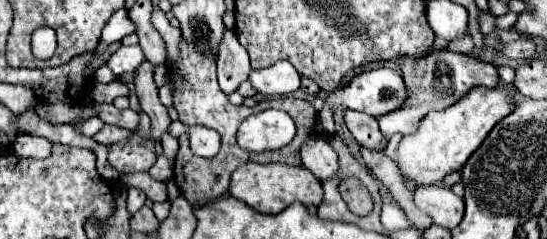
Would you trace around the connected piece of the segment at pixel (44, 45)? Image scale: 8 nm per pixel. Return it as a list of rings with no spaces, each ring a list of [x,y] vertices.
[[[44,26],[44,28],[38,28],[34,34],[32,34],[32,52],[36,58],[40,60],[48,60],[54,56],[54,50],[56,50],[56,34],[52,28]]]

